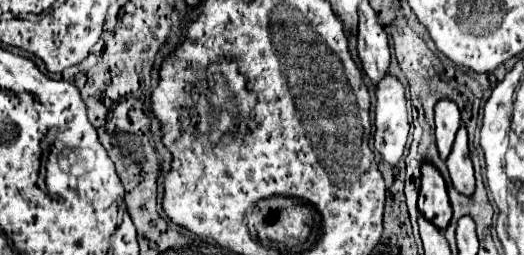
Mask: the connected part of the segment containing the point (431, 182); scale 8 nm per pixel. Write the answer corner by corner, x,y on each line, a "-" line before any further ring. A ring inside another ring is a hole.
424,161
420,173
422,173
420,175
422,185
420,185
418,207
424,213
424,217
430,219
436,227
446,229
446,225
452,217
448,191
446,191
446,181
440,175
440,171
436,169
436,165
432,165
432,161

